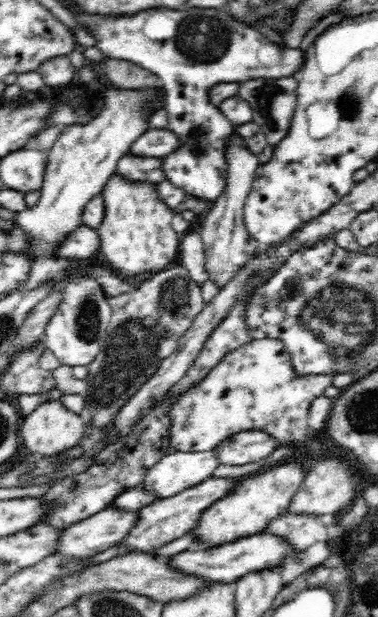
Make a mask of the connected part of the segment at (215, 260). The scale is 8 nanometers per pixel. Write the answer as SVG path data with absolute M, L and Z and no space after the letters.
M235 126L233 134L229 134L227 140L227 150L225 150L225 161L227 161L227 174L225 178L225 190L213 201L213 206L209 214L205 216L203 224L199 226L199 233L205 247L206 269L209 280L217 282L221 287L227 284L235 272L255 254L255 250L263 250L265 244L256 241L245 226L244 204L252 189L256 170L259 168L259 157L249 151L245 139L238 133Z

